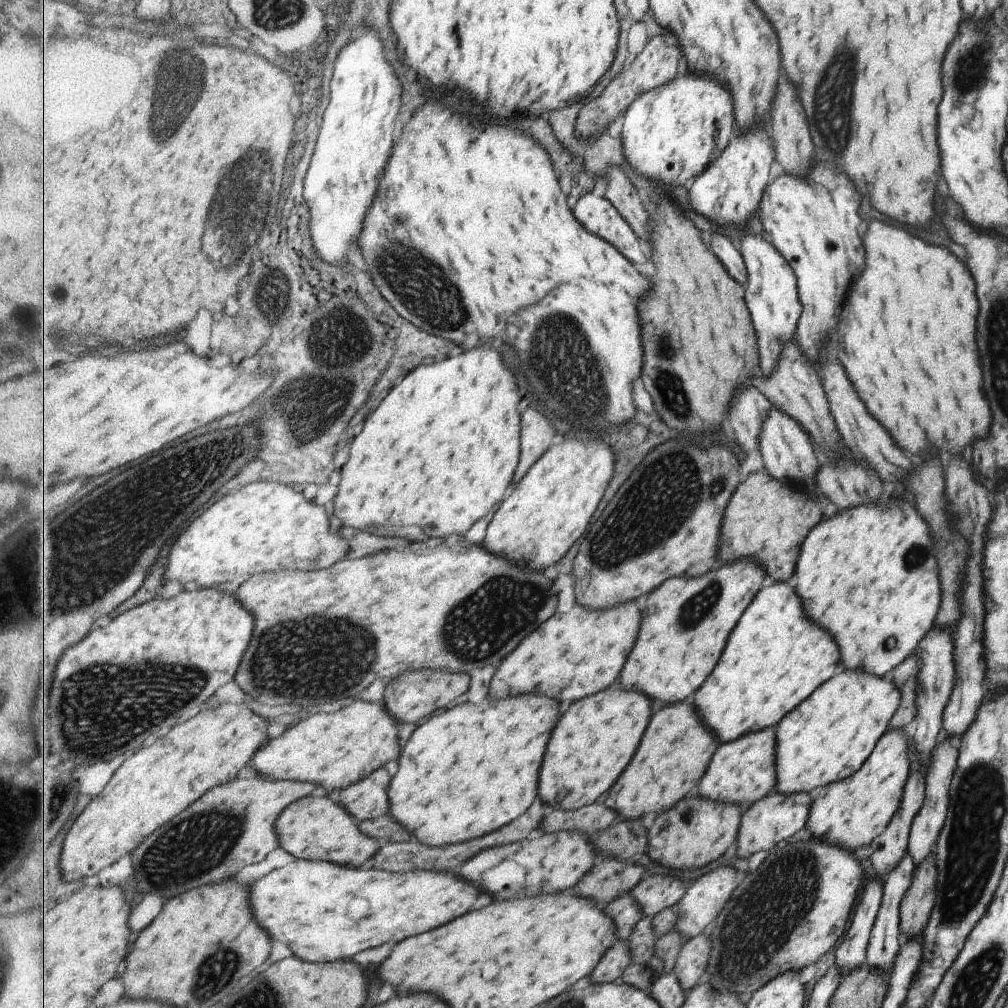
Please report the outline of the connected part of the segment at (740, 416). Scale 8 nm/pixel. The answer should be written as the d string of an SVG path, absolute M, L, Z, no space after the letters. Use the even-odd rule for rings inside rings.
M746 388L738 394L738 406L734 406L734 414L730 414L730 432L734 432L734 440L742 446L743 452L751 456L761 451L764 424L770 416L774 404L756 388Z

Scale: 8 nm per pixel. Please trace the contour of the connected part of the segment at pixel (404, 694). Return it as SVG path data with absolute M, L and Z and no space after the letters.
M451 670L410 671L395 679L386 688L384 704L400 723L420 726L439 712L455 709L458 700L470 690L472 679L470 673L452 673Z

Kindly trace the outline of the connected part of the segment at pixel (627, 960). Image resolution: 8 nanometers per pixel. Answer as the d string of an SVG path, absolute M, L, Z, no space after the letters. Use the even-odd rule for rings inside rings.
M618 941L608 949L601 963L591 974L591 981L597 985L620 982L624 970L632 963L633 954L629 942Z

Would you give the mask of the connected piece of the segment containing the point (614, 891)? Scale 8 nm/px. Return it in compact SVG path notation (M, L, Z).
M598 856L594 868L582 877L573 891L575 896L592 899L606 908L638 887L646 876L641 866L624 863L615 857Z

